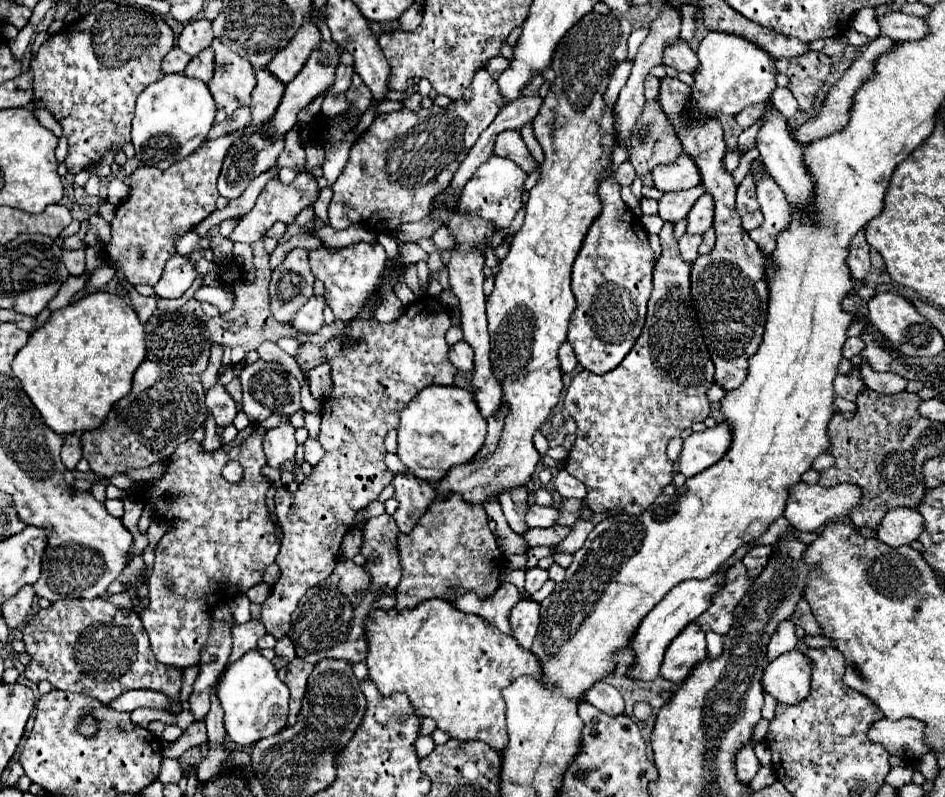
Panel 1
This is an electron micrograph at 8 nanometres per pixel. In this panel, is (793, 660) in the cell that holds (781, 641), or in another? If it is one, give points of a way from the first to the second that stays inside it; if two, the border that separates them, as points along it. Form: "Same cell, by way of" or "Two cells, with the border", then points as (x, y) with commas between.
Two cells, with the border (769, 662), (775, 661), (780, 655), (783, 655), (788, 651), (792, 651), (792, 649), (795, 649), (799, 646)

